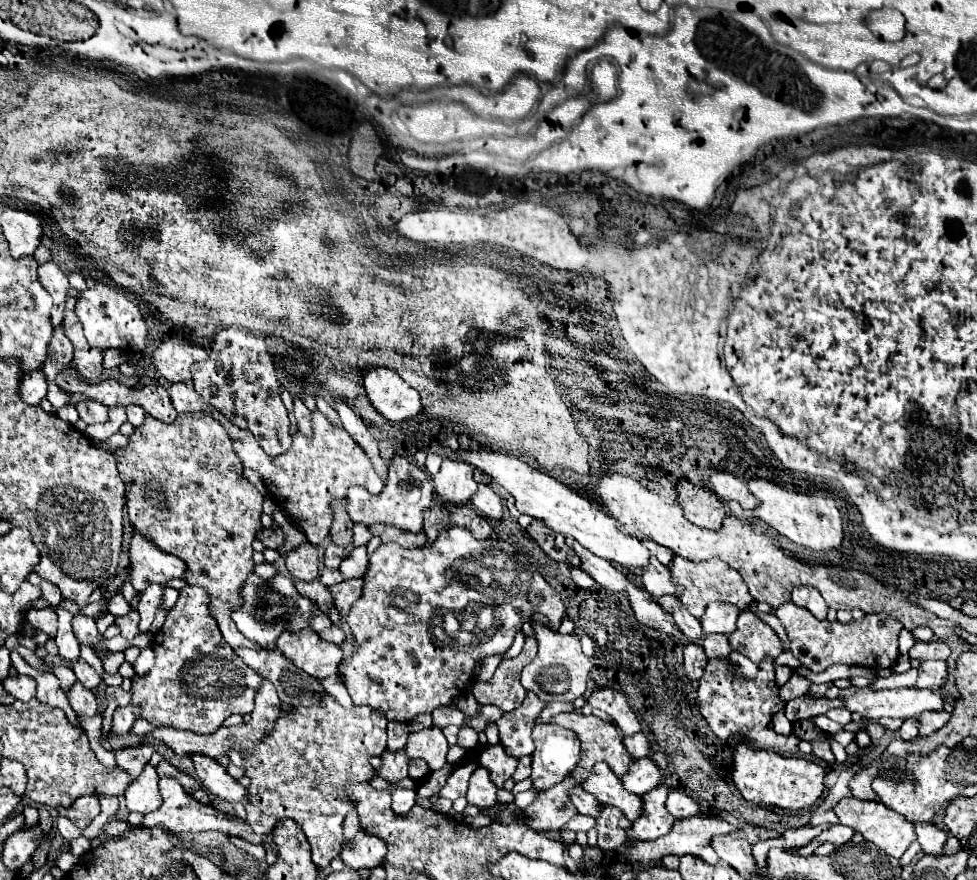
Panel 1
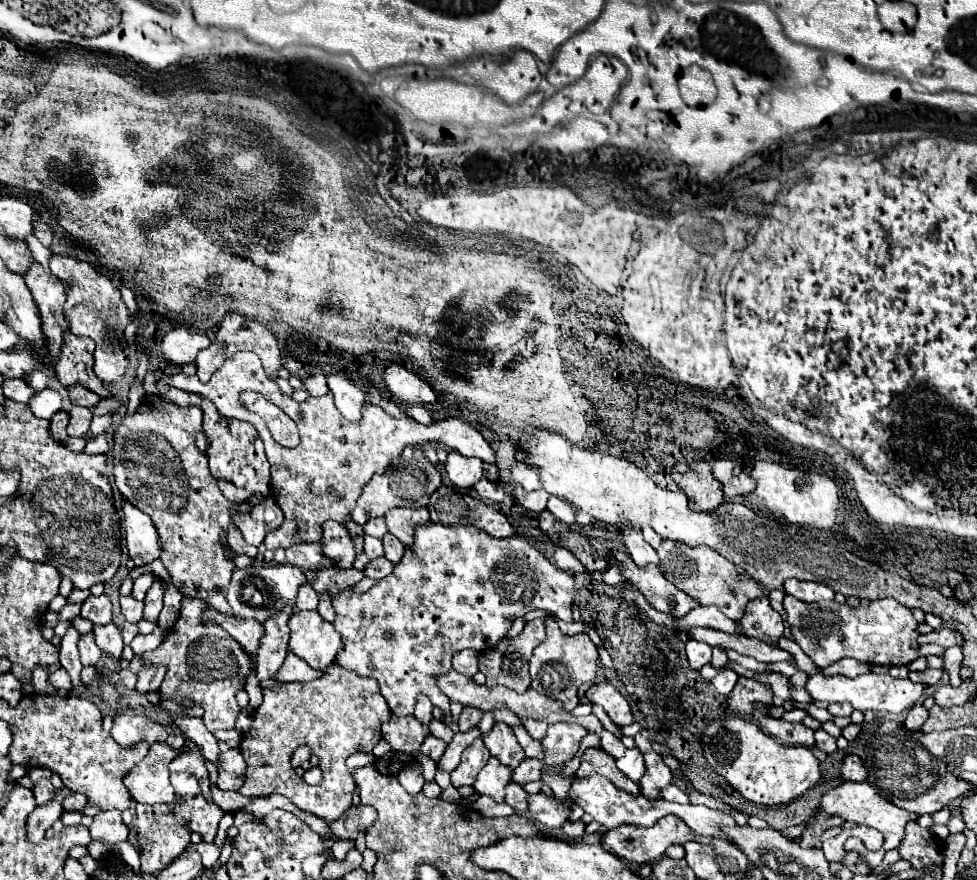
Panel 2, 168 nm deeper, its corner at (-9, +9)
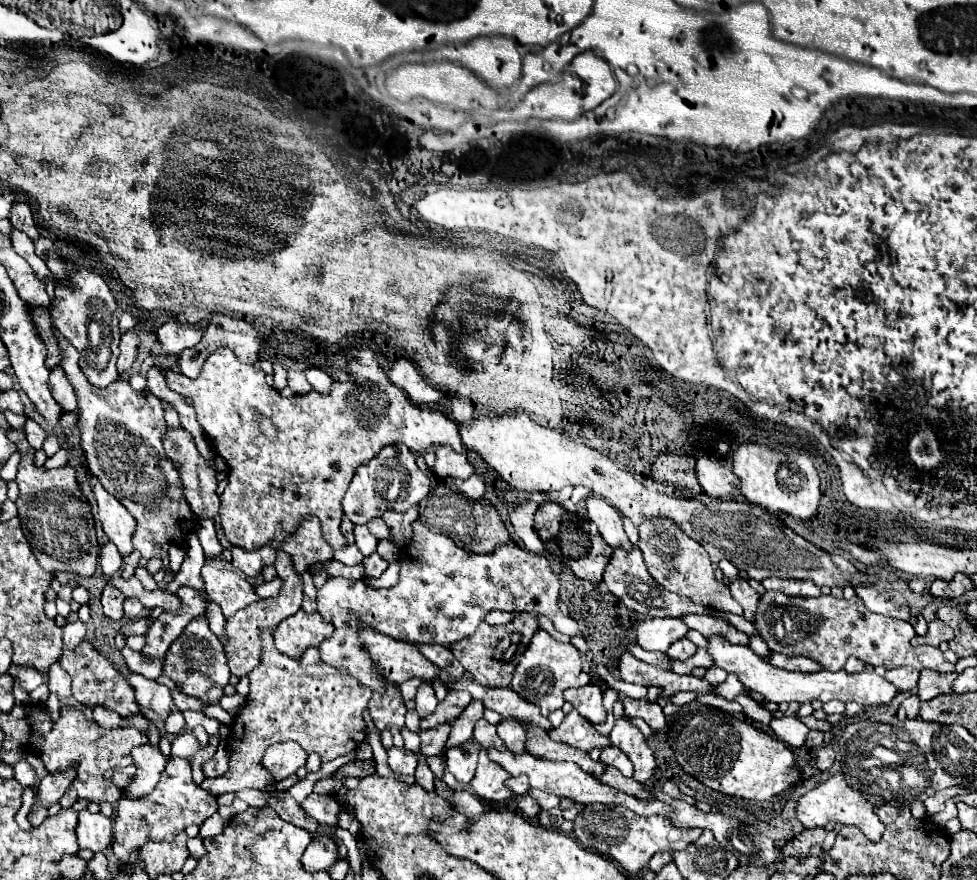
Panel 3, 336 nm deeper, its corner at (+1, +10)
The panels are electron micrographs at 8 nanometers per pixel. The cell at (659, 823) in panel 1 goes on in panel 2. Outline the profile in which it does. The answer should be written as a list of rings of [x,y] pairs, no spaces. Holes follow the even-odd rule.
[[[636,734],[634,740],[636,740],[636,746],[640,748],[640,752],[644,754],[644,760],[646,760],[646,774],[638,782],[642,788],[642,794],[648,800],[660,800],[662,798],[660,790],[670,786],[674,780],[672,770],[662,762],[662,756],[652,750],[650,740],[644,734]]]

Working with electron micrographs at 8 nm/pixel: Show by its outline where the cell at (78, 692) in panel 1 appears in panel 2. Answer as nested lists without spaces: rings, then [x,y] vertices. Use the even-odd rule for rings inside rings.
[[[56,670],[54,674],[50,674],[50,684],[54,686],[54,688],[64,688],[64,690],[72,690],[72,682],[70,682],[70,676],[68,676],[68,672],[66,670]]]

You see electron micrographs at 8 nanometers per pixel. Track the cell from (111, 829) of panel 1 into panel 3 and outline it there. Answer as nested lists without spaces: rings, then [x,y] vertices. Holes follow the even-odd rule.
[[[80,811],[76,825],[76,839],[80,849],[90,849],[94,853],[104,851],[112,843],[112,821],[102,813]]]

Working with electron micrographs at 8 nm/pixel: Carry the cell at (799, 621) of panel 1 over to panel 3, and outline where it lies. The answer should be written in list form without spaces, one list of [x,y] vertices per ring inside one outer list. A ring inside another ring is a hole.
[[[766,591],[758,601],[754,625],[772,653],[782,653],[788,657],[810,657],[828,671],[838,671],[844,667],[848,657],[858,657],[864,663],[874,667],[882,665],[886,669],[910,665],[918,671],[934,669],[940,673],[956,673],[954,665],[944,659],[938,647],[910,645],[910,639],[914,637],[914,627],[910,623],[868,611],[862,599],[856,595],[846,601],[832,595],[820,595],[812,599],[788,597],[780,591]]]

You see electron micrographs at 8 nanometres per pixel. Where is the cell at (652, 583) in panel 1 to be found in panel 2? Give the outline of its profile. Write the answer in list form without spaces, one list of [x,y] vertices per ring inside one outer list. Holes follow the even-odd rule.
[[[622,528],[622,534],[624,534],[624,544],[632,556],[632,560],[644,568],[648,564],[660,564],[660,558],[656,554],[656,550],[644,540],[642,532],[640,530],[634,530],[634,528]]]

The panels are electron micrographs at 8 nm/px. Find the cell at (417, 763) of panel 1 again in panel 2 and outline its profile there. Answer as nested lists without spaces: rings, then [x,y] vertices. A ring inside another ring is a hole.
[[[428,736],[426,742],[422,744],[420,752],[422,752],[424,756],[432,758],[434,762],[438,762],[438,758],[442,758],[442,754],[444,754],[444,748],[446,748],[446,744],[444,744],[442,740],[438,740],[438,738],[434,738],[434,736]]]

